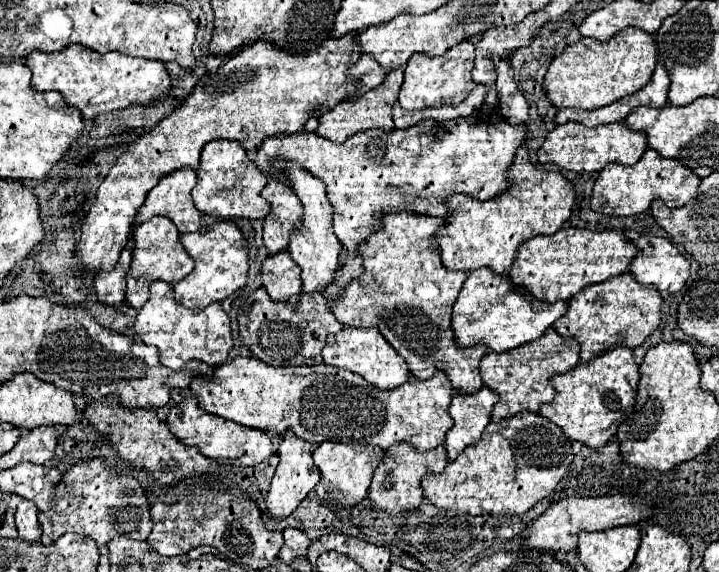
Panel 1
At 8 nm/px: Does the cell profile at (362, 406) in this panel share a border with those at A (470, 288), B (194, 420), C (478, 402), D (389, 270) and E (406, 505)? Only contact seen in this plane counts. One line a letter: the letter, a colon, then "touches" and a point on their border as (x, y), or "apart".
A: apart
B: touches (224, 417)
C: touches (450, 417)
D: touches (433, 375)
E: touches (413, 447)

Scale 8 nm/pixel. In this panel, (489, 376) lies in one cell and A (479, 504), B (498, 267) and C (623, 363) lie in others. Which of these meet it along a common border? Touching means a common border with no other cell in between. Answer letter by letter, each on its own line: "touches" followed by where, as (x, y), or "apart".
A: touches (515, 415)
B: apart
C: touches (554, 387)

